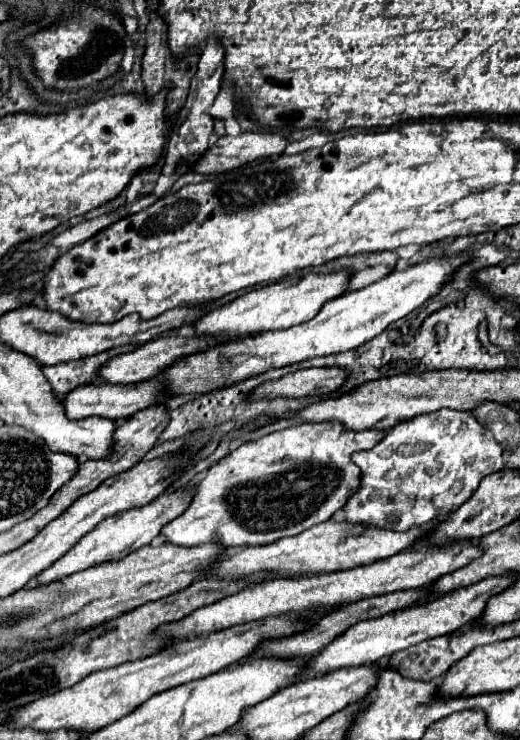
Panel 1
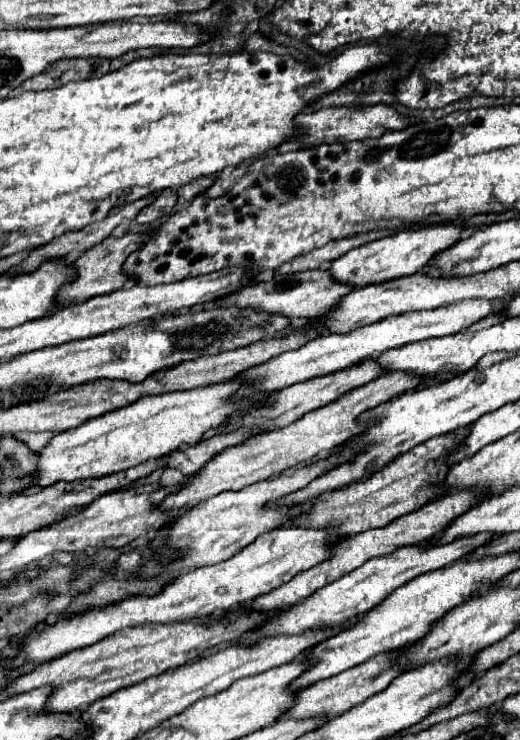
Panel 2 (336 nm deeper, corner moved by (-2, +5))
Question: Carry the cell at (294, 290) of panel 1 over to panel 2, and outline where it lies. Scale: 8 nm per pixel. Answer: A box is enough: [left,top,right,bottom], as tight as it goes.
[330,225,462,289]

